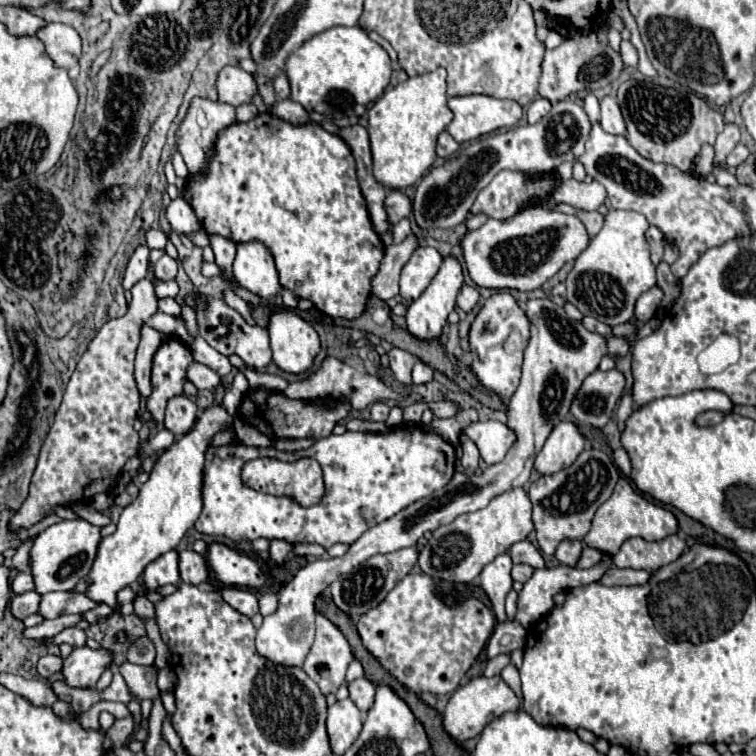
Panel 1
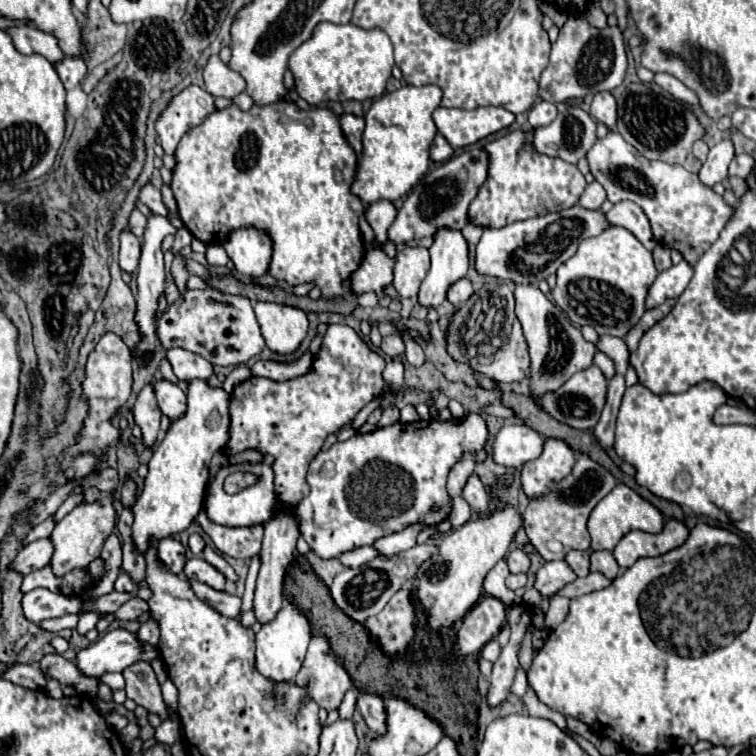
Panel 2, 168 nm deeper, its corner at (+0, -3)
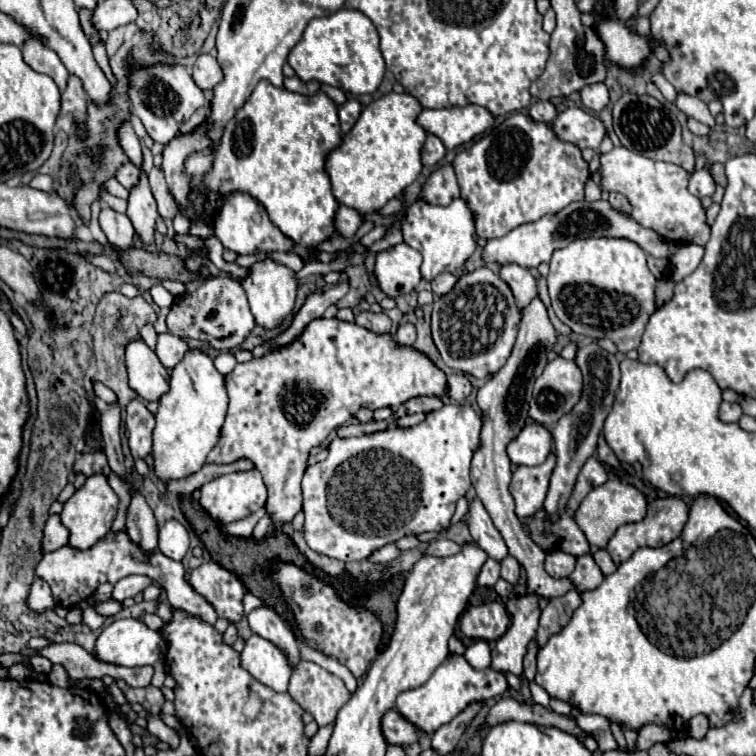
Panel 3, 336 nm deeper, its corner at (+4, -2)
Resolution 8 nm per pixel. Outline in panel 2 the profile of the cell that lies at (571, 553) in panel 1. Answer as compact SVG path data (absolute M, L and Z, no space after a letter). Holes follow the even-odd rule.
M572 550L572 552L566 554L564 560L566 560L568 566L574 570L576 576L588 576L588 568L590 568L588 552L584 552L584 550Z

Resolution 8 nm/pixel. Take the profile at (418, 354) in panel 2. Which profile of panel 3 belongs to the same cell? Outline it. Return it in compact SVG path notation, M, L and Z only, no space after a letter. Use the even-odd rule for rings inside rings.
M412 323L400 325L398 331L396 331L396 341L400 345L414 345L414 341L416 341L416 327Z

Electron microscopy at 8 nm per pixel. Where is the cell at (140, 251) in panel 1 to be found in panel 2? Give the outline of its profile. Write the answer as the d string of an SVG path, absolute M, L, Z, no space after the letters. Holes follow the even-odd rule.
M122 232L120 236L120 268L132 274L140 260L140 240L132 232Z

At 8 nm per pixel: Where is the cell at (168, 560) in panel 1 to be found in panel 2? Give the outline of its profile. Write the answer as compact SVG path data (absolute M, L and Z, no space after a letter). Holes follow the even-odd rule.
M160 540L160 544L156 546L158 552L158 560L176 576L182 574L184 568L184 560L186 560L186 548L178 542L178 540Z

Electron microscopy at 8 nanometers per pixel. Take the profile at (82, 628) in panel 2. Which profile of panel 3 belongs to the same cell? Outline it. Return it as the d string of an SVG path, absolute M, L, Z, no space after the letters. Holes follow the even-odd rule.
M110 599L110 601L104 601L104 603L96 603L96 605L94 605L94 609L96 609L100 615L110 617L110 615L116 615L116 613L120 613L120 611L122 611L122 603L120 603L120 601Z

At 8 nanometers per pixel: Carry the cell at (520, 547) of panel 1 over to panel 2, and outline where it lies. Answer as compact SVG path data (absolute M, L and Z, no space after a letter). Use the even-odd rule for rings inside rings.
M512 550L506 558L510 572L526 572L530 568L530 556L524 550Z

